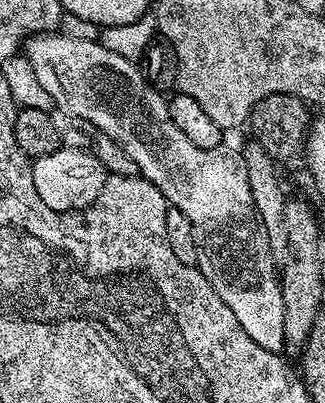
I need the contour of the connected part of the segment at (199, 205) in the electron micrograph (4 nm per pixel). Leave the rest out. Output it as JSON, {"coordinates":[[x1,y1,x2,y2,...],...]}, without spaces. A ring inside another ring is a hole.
{"coordinates":[[68,33,34,35,25,44,23,54,29,60,31,69,35,69,39,85,43,85,43,89,47,89,52,97,57,111,83,117,83,121,91,121,91,125,103,129,103,133,114,139,123,153,135,161,141,178,151,181,151,185,163,193,170,207,183,211,183,216,187,217,194,229,197,270,207,277,207,281,211,281,215,293,227,301,227,309,235,313,239,325,243,325,255,345,263,345,263,349,276,353,284,352,287,344,283,333,283,293,279,267,269,244,267,229,261,224,255,207,251,181,247,181,247,169,240,154,233,152,232,155,221,147,199,149,199,145,190,141,175,126,175,121,171,121,166,96,146,81,140,66,119,65,122,62,119,53,111,53,111,49,107,49,97,39,80,39]]}

